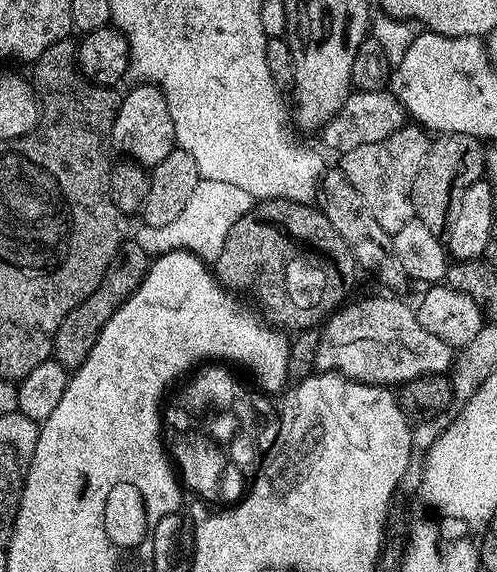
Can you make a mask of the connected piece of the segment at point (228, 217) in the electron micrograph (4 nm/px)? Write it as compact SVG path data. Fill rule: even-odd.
M202 178L195 186L195 194L181 207L181 211L168 222L154 227L157 229L153 232L152 247L157 247L158 253L192 248L204 257L216 258L221 253L223 242L227 242L227 234L231 234L231 226L235 226L239 218L250 215L254 204L254 196L243 186Z

